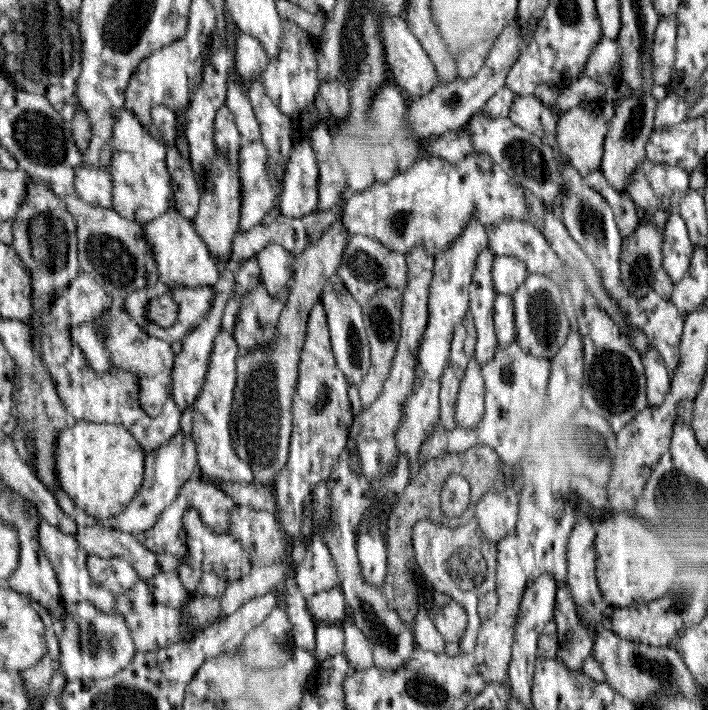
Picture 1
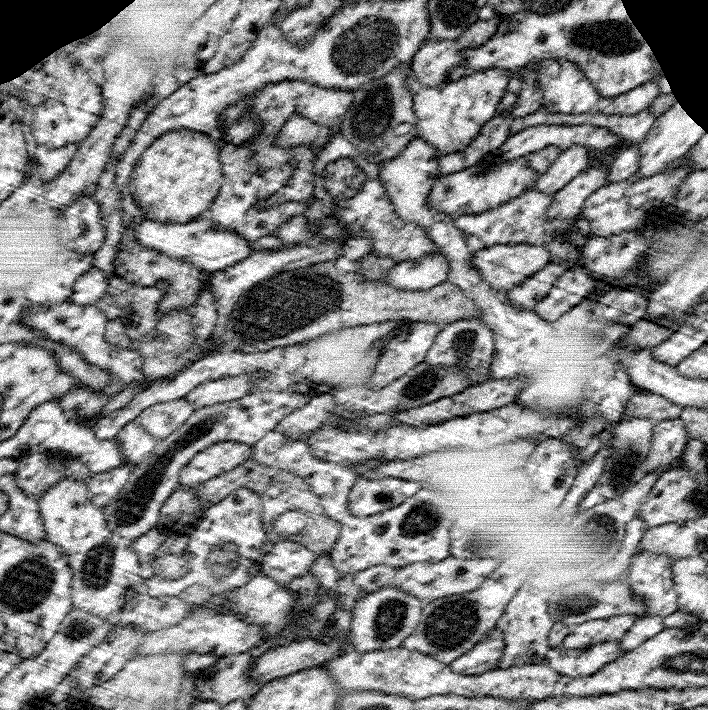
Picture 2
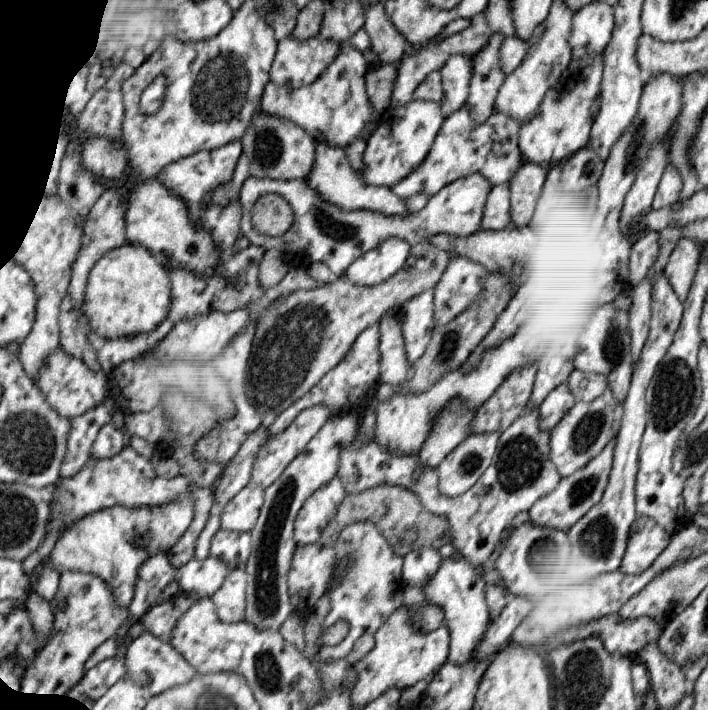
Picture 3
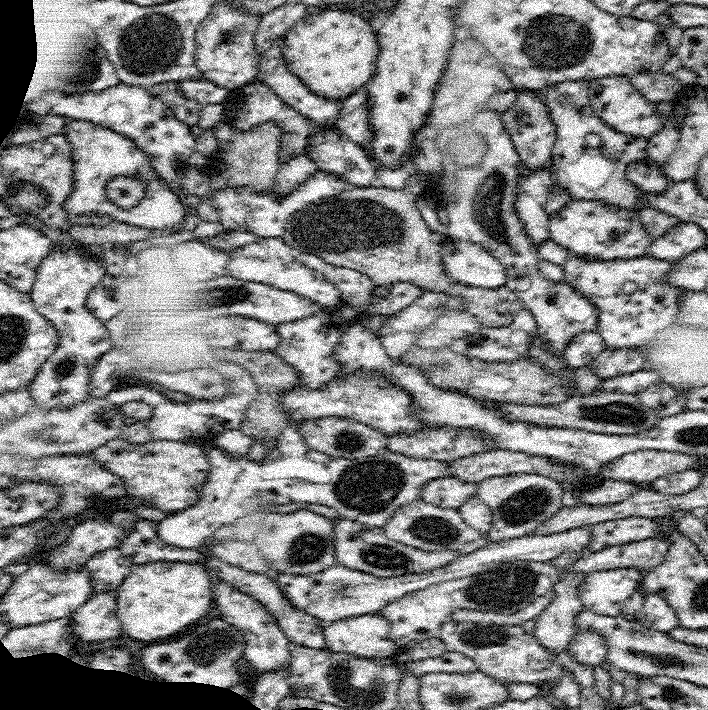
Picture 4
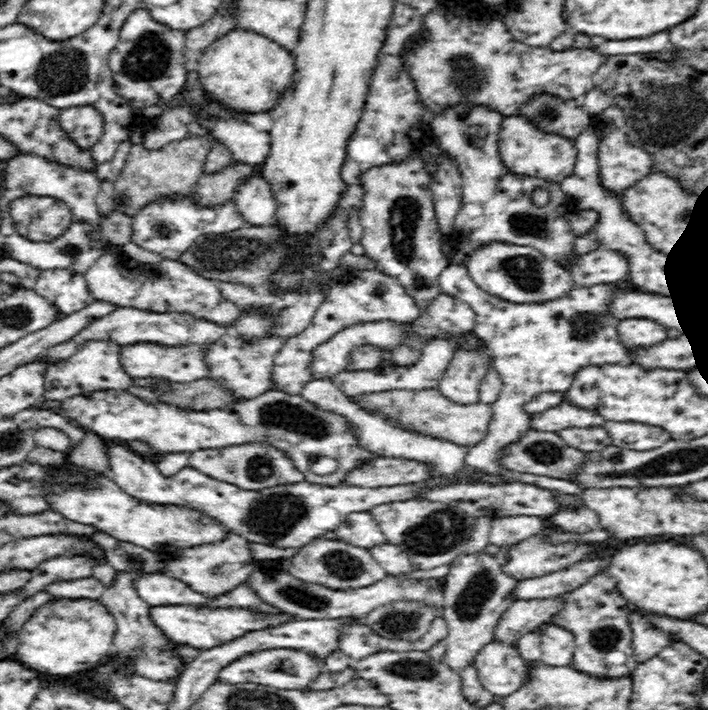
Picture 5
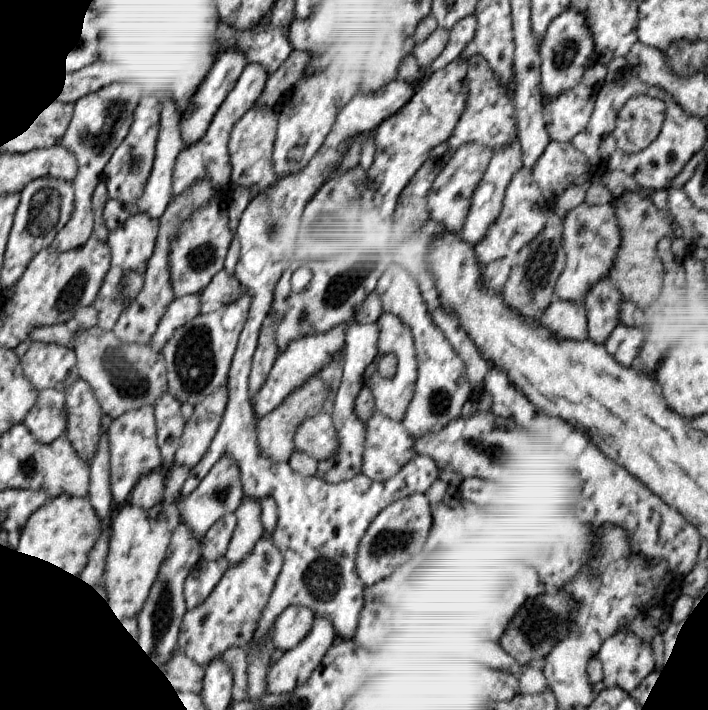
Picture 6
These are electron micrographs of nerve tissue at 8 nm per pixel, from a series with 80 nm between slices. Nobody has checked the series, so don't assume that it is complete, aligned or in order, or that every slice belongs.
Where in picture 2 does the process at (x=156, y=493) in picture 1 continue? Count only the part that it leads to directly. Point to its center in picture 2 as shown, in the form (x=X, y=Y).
(x=204, y=243)

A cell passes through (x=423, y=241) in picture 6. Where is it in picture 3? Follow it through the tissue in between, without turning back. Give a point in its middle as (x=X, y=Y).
(x=521, y=472)

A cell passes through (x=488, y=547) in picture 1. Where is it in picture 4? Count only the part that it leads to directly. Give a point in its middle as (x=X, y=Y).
(x=198, y=421)

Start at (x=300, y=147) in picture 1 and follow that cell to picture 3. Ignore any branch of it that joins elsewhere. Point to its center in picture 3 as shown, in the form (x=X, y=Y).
(x=289, y=216)

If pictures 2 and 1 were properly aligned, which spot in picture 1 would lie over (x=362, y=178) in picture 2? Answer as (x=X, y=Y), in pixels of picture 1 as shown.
(x=166, y=294)

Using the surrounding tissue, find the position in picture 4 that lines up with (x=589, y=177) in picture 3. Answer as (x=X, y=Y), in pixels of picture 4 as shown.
(x=654, y=411)

